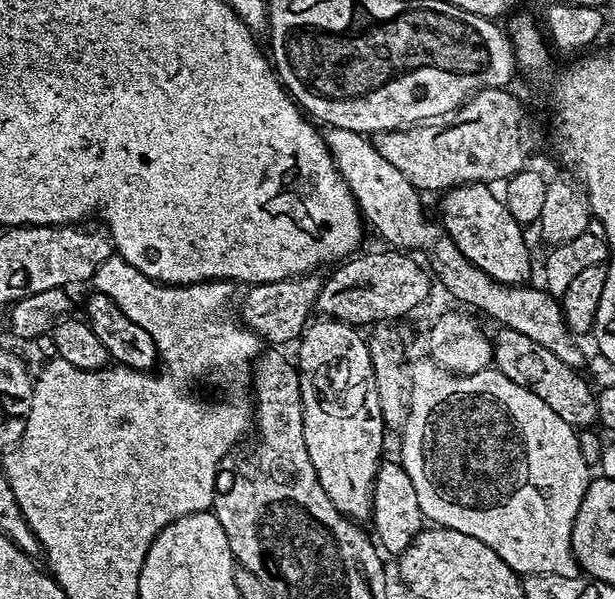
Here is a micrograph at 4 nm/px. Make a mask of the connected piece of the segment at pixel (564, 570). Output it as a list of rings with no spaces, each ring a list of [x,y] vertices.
[[[424,360],[411,370],[411,401],[403,432],[401,465],[409,480],[413,480],[417,504],[421,504],[421,512],[428,523],[444,526],[446,530],[453,532],[465,532],[465,536],[474,536],[476,540],[481,540],[481,544],[489,544],[489,548],[493,548],[493,552],[497,552],[497,556],[501,556],[501,560],[505,560],[505,564],[509,564],[509,568],[513,568],[520,576],[556,574],[573,578],[580,573],[581,567],[571,551],[571,529],[581,508],[581,500],[593,481],[593,474],[587,471],[587,458],[583,455],[582,448],[575,446],[576,427],[564,424],[561,416],[557,416],[557,412],[553,412],[553,408],[549,408],[545,400],[537,400],[533,392],[519,389],[517,384],[513,384],[513,380],[509,380],[509,376],[498,372],[452,374],[443,367],[436,366],[434,362]]]

